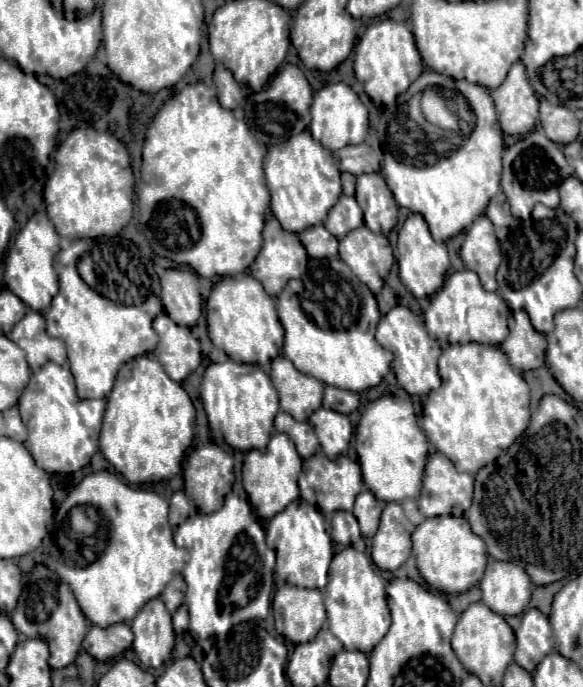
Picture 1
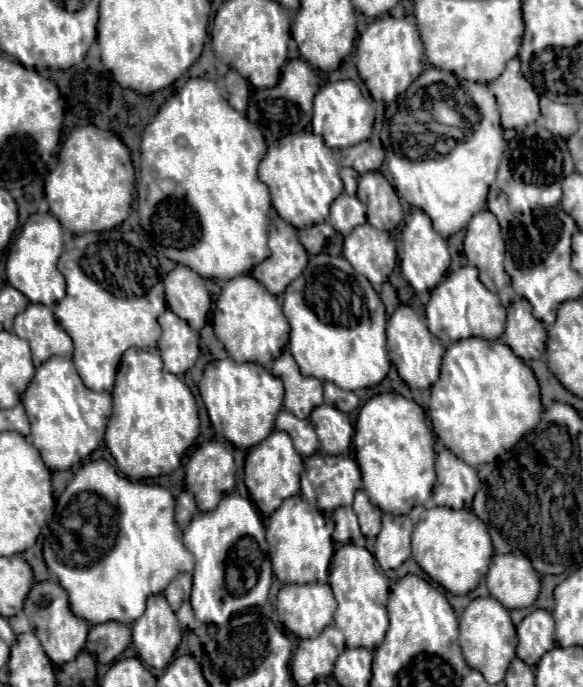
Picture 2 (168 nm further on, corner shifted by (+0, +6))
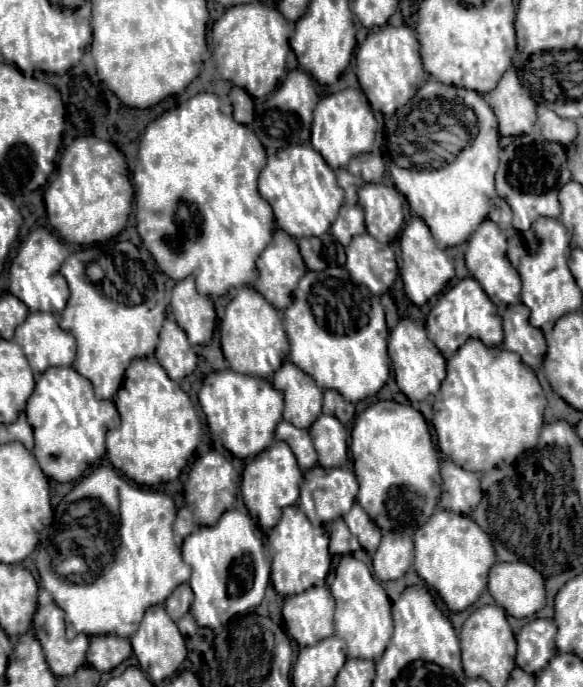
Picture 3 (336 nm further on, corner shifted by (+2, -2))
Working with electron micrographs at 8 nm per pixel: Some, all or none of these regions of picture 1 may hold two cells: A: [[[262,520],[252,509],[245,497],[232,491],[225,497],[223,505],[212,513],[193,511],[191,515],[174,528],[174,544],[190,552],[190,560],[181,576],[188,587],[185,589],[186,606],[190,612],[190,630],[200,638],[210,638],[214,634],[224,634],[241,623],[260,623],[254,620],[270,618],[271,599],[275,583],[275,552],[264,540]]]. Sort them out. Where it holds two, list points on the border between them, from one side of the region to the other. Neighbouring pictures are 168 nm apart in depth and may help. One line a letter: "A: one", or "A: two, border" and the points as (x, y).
A: one

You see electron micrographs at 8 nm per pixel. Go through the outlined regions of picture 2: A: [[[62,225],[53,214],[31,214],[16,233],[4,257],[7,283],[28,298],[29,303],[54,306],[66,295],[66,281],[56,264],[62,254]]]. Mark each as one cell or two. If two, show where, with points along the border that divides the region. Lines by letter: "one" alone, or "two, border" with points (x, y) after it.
A: one

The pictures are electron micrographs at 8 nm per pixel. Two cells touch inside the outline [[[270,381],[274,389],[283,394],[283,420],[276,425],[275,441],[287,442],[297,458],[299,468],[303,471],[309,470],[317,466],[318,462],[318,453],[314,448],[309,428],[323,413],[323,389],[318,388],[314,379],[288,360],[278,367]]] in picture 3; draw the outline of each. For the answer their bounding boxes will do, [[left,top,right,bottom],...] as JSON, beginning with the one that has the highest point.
[[271,360,323,429],[275,419,318,471]]

